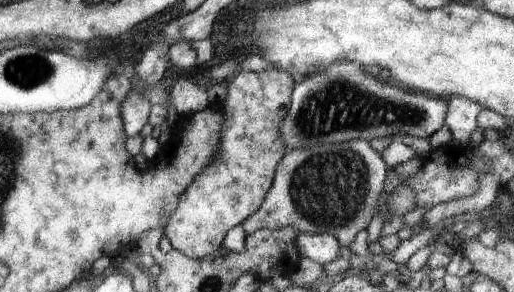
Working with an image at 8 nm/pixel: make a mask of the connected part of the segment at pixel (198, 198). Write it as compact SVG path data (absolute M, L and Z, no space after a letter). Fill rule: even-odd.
M238 70L235 73L234 79L228 84L226 100L216 102L214 105L221 107L222 114L224 114L224 124L220 130L220 146L216 150L216 156L200 172L200 176L196 176L194 182L184 190L184 194L180 196L179 205L161 233L166 234L173 248L178 252L182 252L192 259L200 259L204 258L206 254L212 254L214 250L218 250L222 246L228 230L242 224L249 216L260 210L262 202L272 186L276 166L287 152L284 148L282 134L280 134L280 126L290 108L293 84L292 75L279 70L261 72Z

